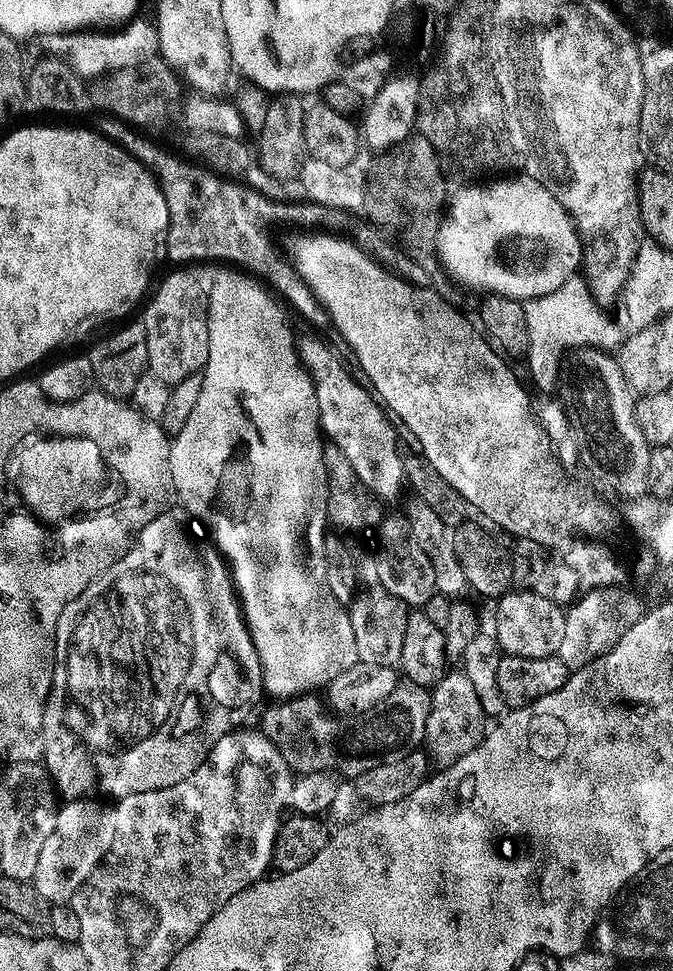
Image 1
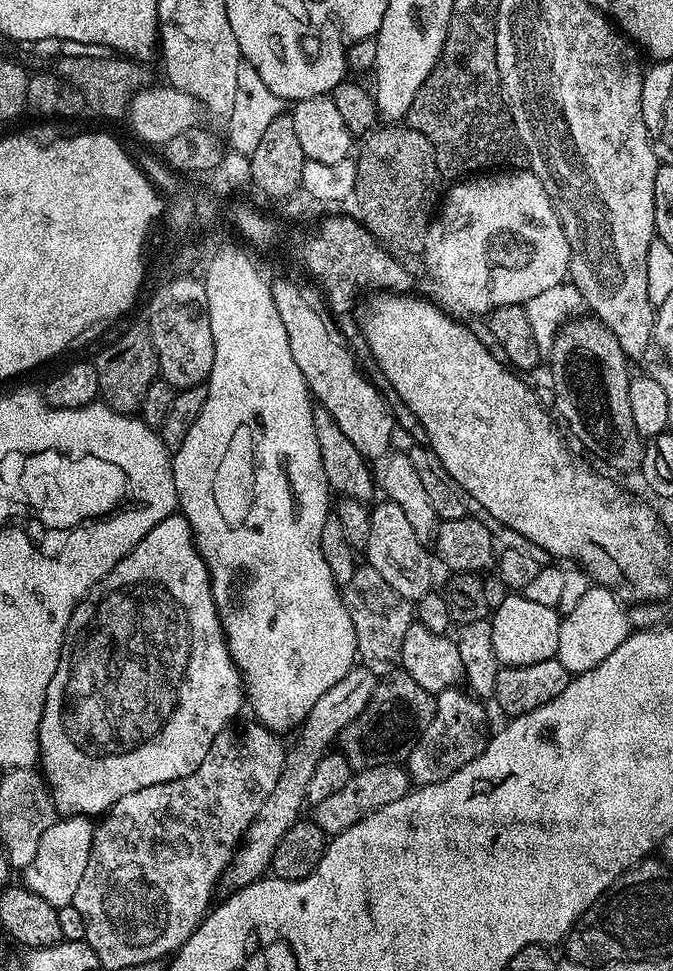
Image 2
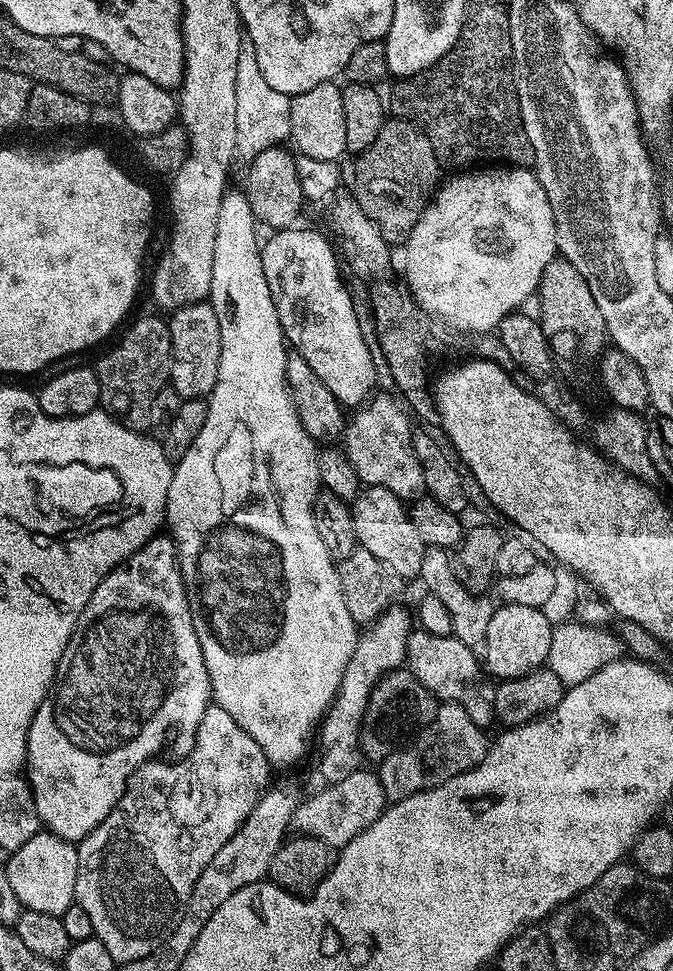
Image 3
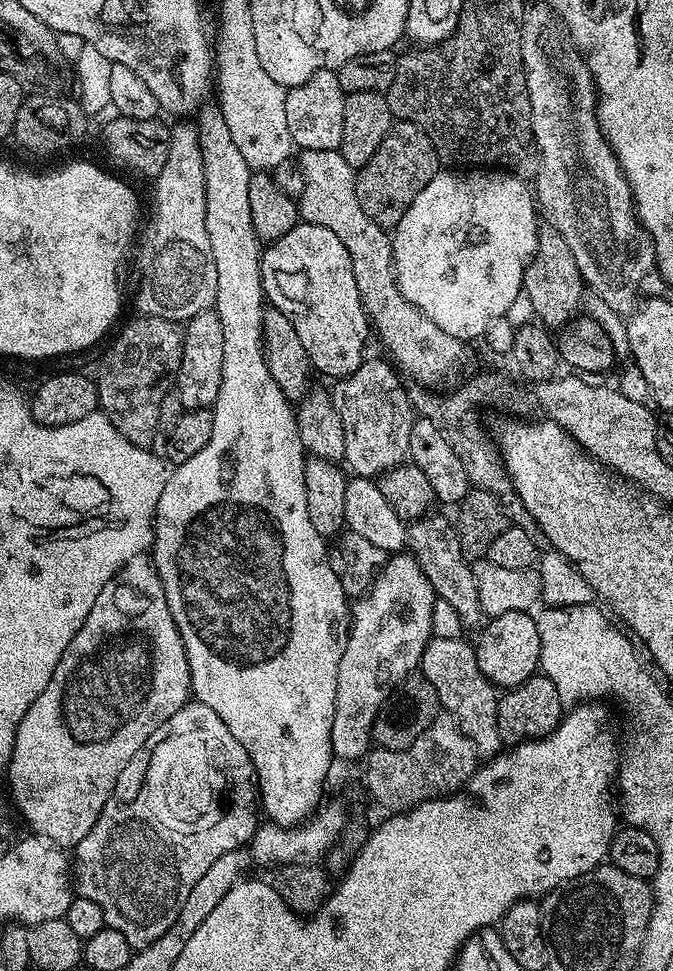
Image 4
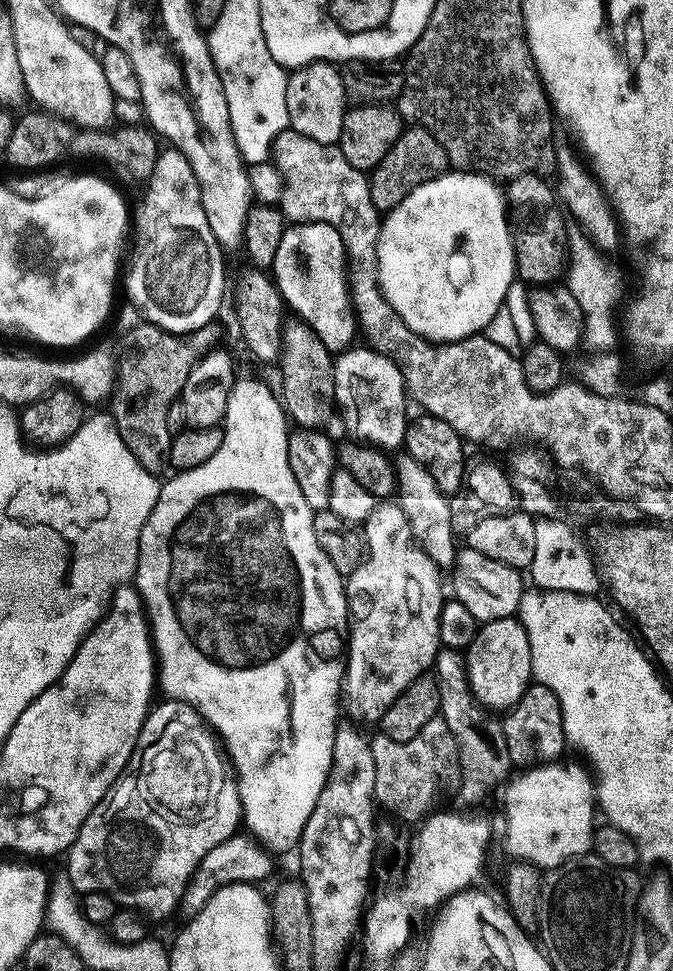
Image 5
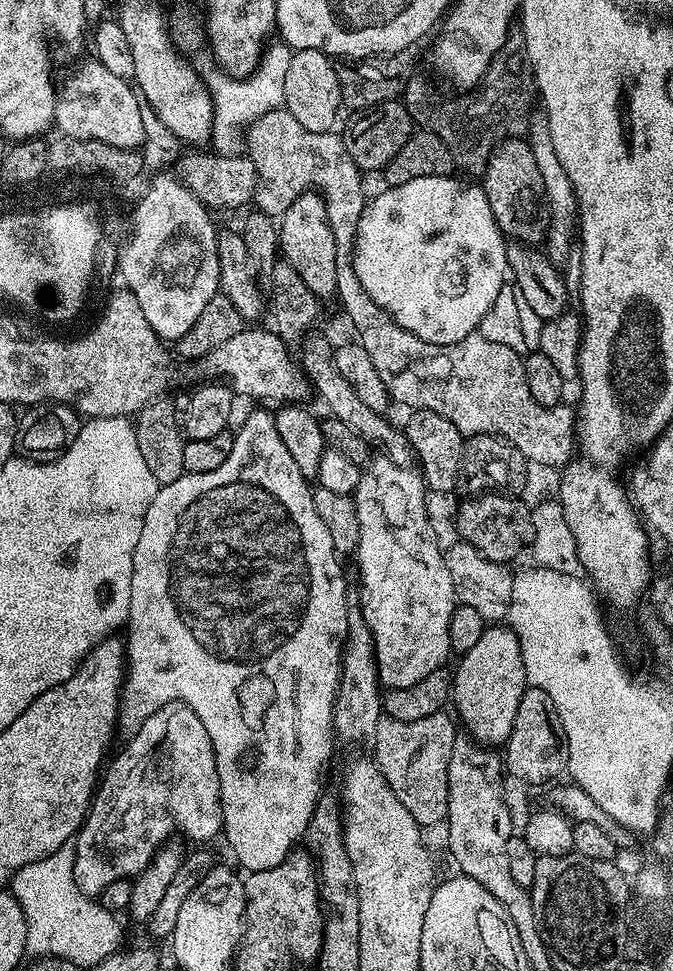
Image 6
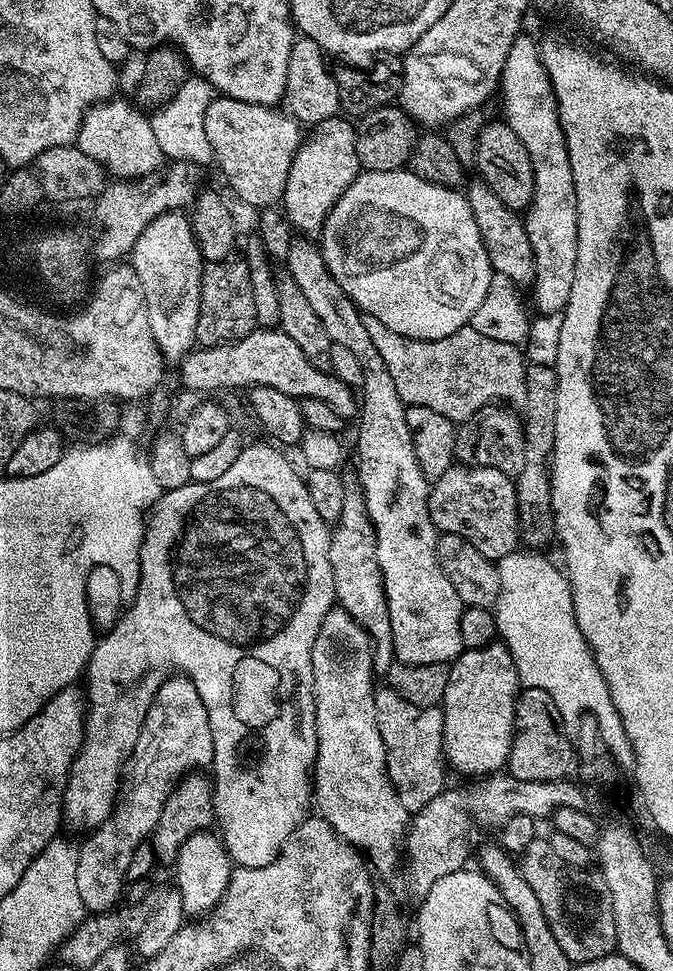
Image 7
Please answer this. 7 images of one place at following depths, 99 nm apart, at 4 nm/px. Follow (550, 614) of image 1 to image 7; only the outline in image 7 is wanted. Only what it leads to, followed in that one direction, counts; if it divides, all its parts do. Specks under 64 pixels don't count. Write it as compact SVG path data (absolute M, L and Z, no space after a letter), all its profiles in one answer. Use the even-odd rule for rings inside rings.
M493 642L481 648L469 648L461 652L459 658L452 661L448 669L448 685L446 686L446 694L444 695L442 705L444 713L444 759L449 769L457 768L458 771L472 776L468 778L484 778L489 774L499 773L507 765L508 755L512 749L512 731L514 730L514 722L516 721L516 698L520 695L521 691L520 675L516 673L514 658L503 642Z

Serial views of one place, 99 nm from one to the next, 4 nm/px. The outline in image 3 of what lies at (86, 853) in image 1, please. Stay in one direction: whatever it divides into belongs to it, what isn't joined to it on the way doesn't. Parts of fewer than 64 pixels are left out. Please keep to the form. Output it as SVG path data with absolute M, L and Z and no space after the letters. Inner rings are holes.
M41 830L16 852L7 857L6 867L10 887L18 894L18 902L29 912L54 914L63 917L64 911L76 899L76 879L80 865L79 847L47 830Z

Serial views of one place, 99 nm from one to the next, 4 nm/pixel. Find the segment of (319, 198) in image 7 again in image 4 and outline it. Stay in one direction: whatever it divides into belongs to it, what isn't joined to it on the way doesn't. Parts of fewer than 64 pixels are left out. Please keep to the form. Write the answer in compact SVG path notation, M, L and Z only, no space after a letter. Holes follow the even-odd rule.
M298 222L294 226L294 230L290 230L290 234L286 234L281 240L271 241L271 243L263 249L260 257L260 273L262 274L262 284L264 285L264 295L267 303L271 305L271 307L282 310L282 314L286 314L290 318L290 322L298 334L298 339L301 340L302 346L306 346L306 354L310 358L313 369L315 369L319 375L321 372L324 376L332 376L331 378L343 378L350 374L354 374L354 370L358 370L358 366L364 363L366 359L364 347L368 344L370 325L368 323L368 315L364 313L362 298L358 294L358 282L354 282L354 266L352 265L352 259L346 250L346 246L342 246L342 238L338 238L338 234L334 234L334 230L326 230L326 226Z

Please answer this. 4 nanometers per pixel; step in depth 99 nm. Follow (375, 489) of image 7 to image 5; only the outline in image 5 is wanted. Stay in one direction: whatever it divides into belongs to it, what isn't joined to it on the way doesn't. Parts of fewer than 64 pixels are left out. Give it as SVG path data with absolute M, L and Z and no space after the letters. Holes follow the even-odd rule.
M396 502L377 503L366 521L366 555L364 561L346 577L348 590L348 614L350 635L346 640L346 667L342 681L342 696L346 708L352 711L351 719L365 720L375 725L386 714L386 710L414 682L435 665L436 653L442 645L438 634L438 618L446 599L440 585L441 569L430 558L408 521L404 509Z

